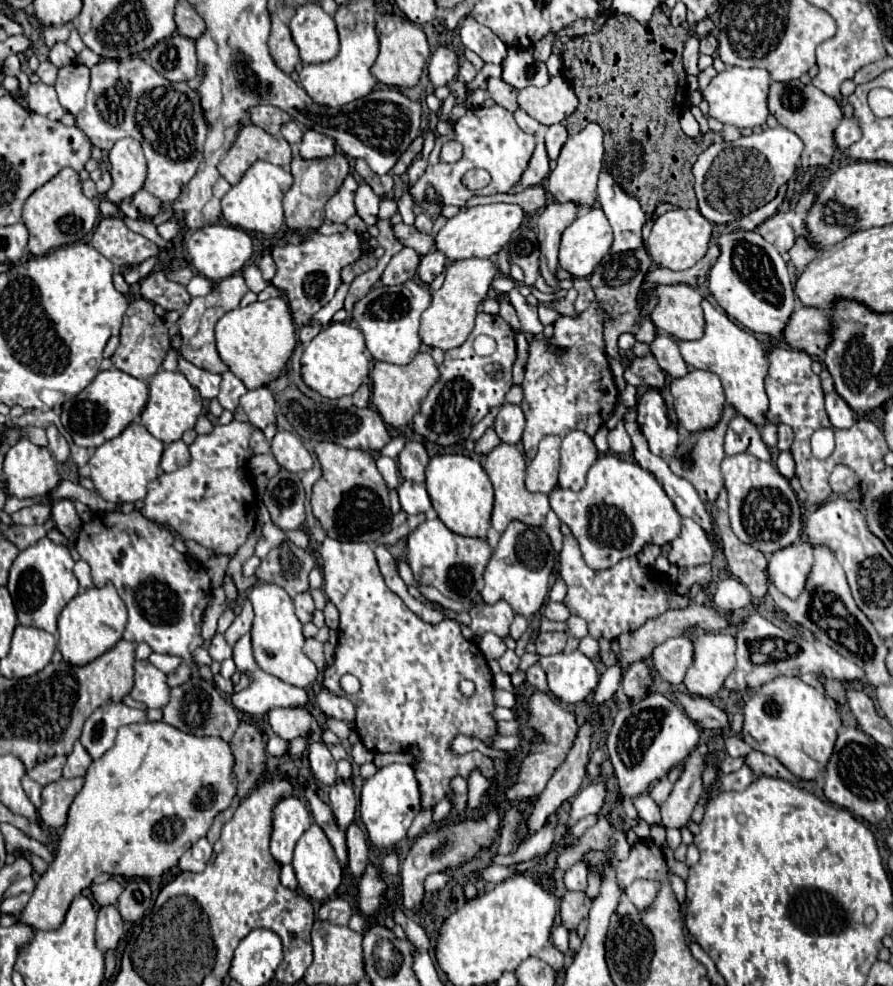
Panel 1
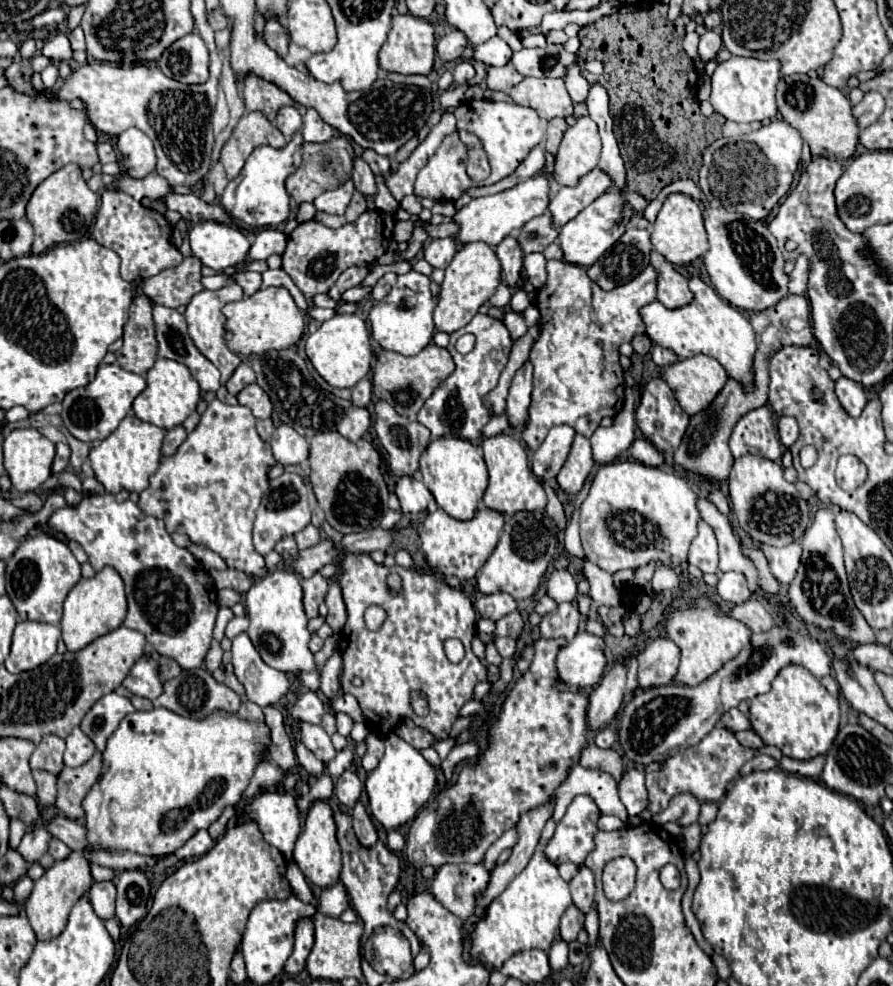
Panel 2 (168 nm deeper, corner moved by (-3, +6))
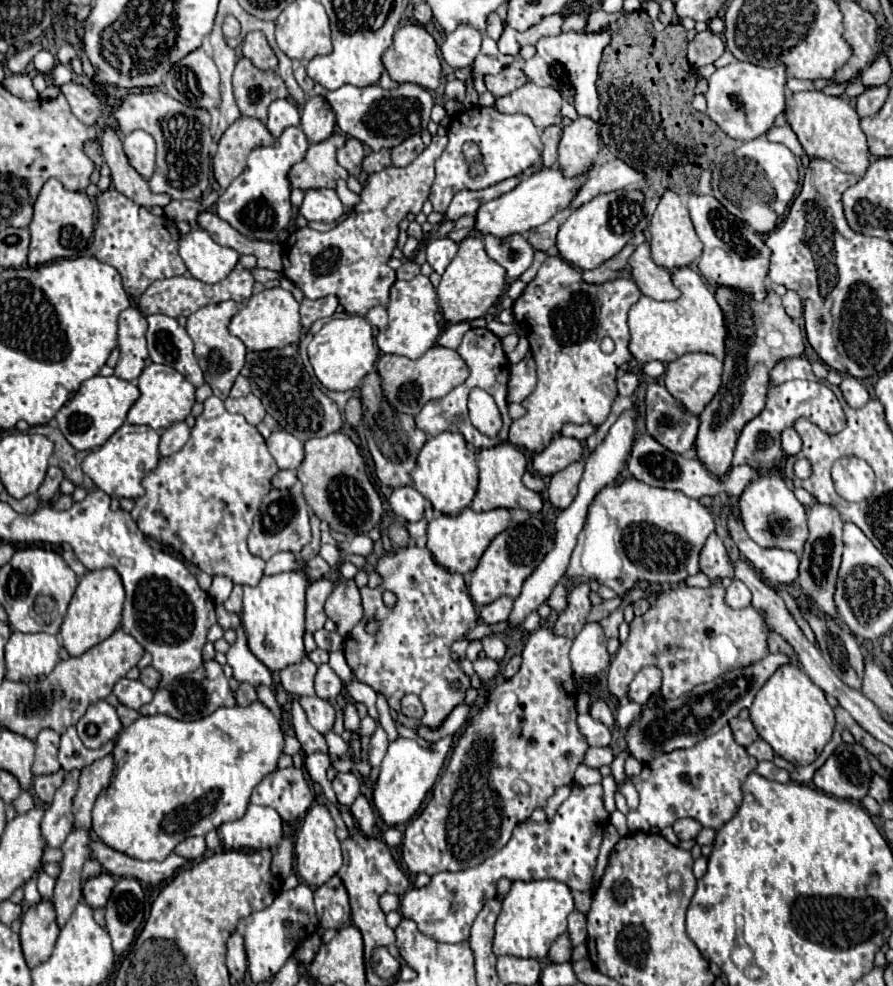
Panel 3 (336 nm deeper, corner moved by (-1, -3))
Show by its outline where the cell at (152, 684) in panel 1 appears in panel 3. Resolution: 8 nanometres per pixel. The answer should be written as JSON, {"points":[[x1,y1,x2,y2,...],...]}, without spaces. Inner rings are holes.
{"points":[[130,678,118,680,116,686,114,686,114,694,118,696,120,704,134,708,134,710,148,704,154,696,154,692,150,688,146,688,140,680,130,680]]}

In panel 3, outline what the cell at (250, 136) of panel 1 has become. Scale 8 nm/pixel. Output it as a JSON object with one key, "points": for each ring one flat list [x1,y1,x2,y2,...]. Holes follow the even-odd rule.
{"points":[[242,116,238,118,220,138,214,156,214,178,220,188,226,190,228,184,246,168,248,154,258,146,272,146,276,140,268,128,258,118]]}

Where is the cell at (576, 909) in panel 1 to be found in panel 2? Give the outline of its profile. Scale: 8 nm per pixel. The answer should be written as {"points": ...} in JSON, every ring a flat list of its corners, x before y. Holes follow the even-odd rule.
{"points":[[574,905,566,909,566,913,560,919,560,937,562,941,570,943,578,937,578,931,584,927,584,913,576,909]]}

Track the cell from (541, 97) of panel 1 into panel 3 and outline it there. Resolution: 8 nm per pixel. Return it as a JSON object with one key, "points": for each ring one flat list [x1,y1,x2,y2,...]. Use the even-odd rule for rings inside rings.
{"points":[[526,82,522,88,514,90,508,96,496,98,496,110,502,114,526,114,538,128,548,128,552,124,562,124,562,96,556,88,540,88,532,82]]}

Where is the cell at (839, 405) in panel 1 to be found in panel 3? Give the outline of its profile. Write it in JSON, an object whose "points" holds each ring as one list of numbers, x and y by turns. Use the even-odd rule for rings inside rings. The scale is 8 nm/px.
{"points":[[846,376,842,380,840,390,842,390,842,396,844,396,844,400,848,402,850,408,862,408,868,402,868,398,870,398,868,390,862,386,862,382,858,382,852,376]]}

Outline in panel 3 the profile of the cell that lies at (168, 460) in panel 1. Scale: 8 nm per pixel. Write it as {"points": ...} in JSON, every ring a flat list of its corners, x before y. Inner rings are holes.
{"points":[[178,422,172,424,170,428,166,428,162,432,160,438,160,454,162,456,172,456,174,452,178,452,190,438,190,428,186,426,186,422]]}

